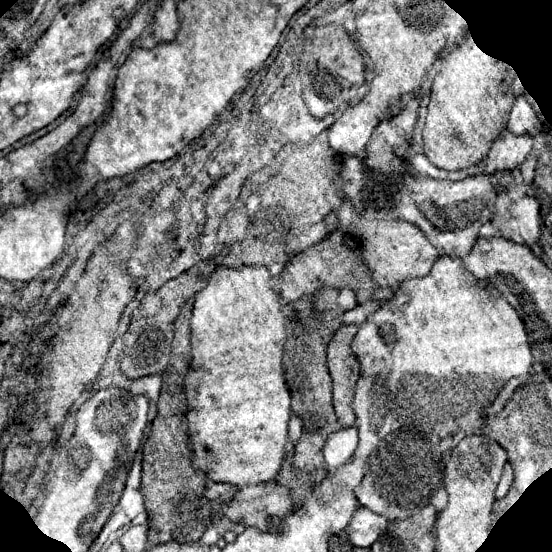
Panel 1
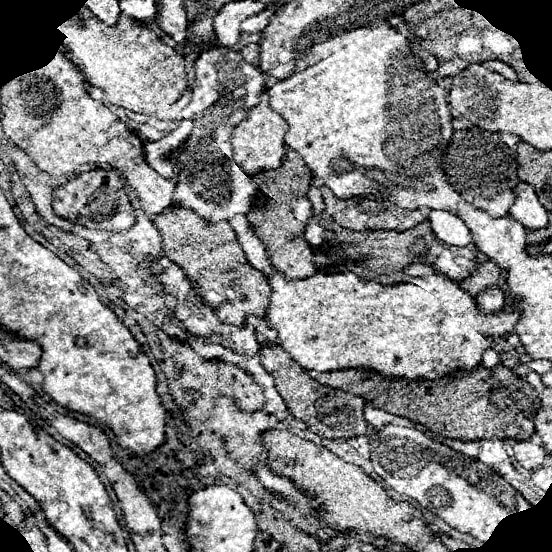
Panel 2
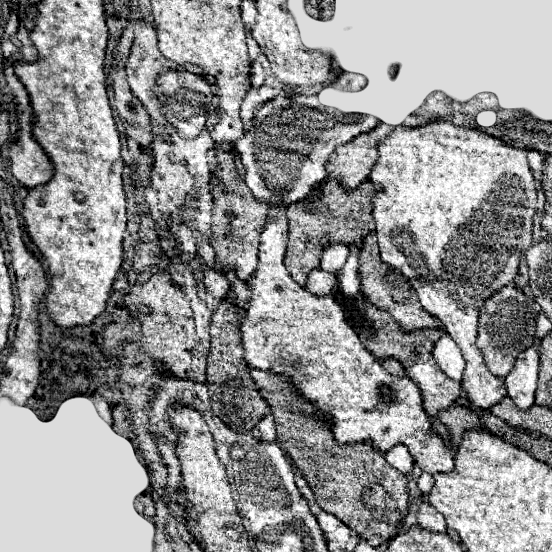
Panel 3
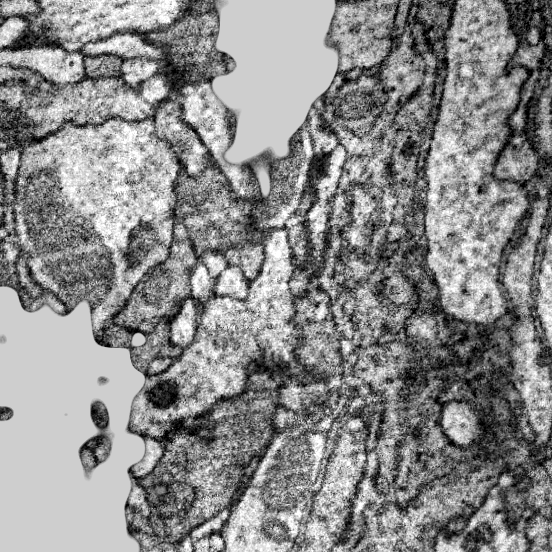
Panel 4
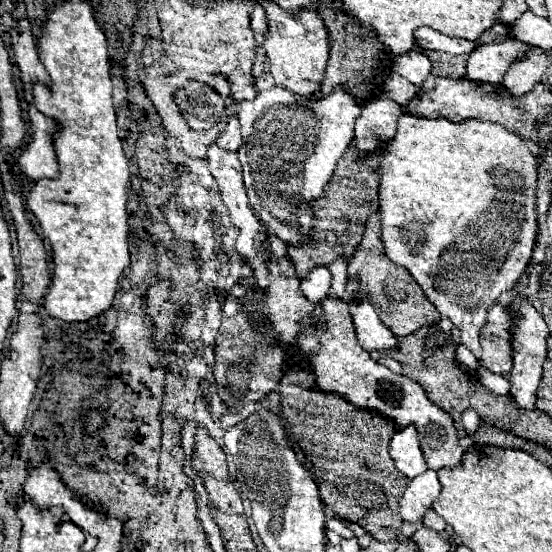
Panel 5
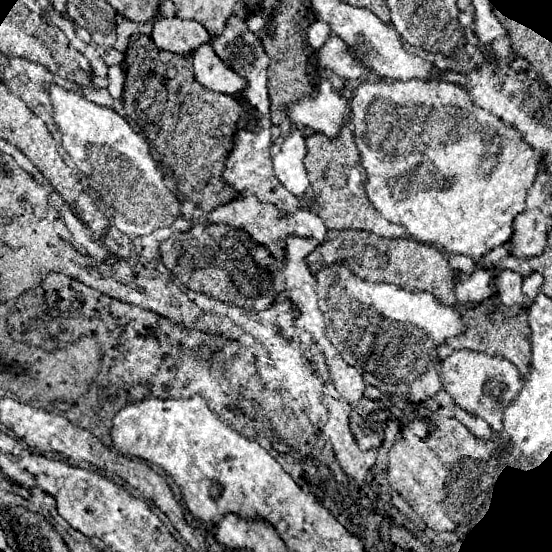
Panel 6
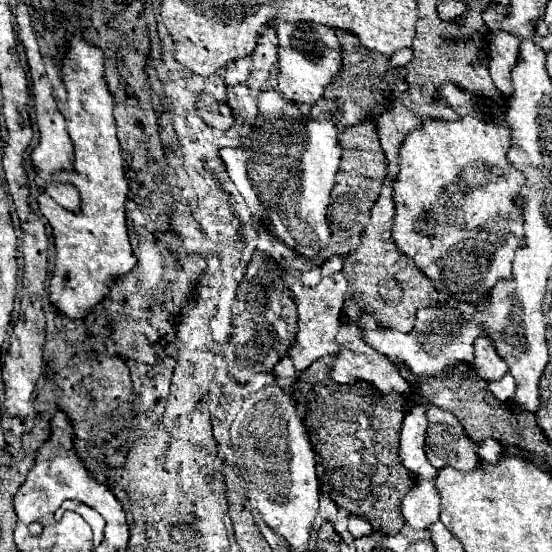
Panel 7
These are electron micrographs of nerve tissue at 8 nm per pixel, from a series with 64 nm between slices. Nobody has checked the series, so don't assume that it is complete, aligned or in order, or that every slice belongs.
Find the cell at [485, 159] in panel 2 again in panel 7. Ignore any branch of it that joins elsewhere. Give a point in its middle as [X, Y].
[488, 363]

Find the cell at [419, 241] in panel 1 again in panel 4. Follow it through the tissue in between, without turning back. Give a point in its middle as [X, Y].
[194, 156]

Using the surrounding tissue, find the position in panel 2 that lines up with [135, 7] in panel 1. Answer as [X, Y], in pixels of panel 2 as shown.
[0, 388]

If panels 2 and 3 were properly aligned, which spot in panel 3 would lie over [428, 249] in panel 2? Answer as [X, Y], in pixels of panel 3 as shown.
[416, 357]

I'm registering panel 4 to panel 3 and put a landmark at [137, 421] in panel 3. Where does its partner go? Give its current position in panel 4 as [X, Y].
[414, 421]

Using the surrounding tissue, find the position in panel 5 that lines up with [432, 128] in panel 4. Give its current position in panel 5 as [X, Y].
[119, 128]

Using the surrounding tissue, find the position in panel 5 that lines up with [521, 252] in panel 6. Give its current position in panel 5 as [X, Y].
[433, 95]

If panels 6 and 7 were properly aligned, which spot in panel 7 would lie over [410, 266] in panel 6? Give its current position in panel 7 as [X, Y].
[359, 179]

